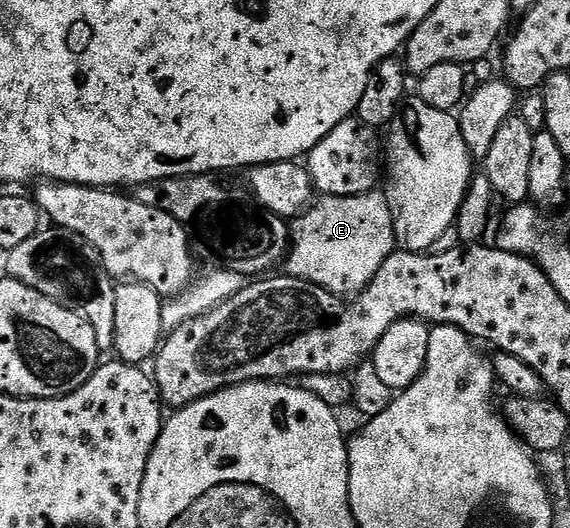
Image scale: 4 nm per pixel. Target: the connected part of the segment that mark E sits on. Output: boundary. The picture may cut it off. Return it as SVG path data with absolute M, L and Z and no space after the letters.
M381 191L360 193L354 197L322 196L320 200L292 222L289 255L283 262L284 272L290 277L310 281L313 285L338 295L362 293L375 279L383 263L398 248L397 232L393 226L393 212L389 210L389 201Z

